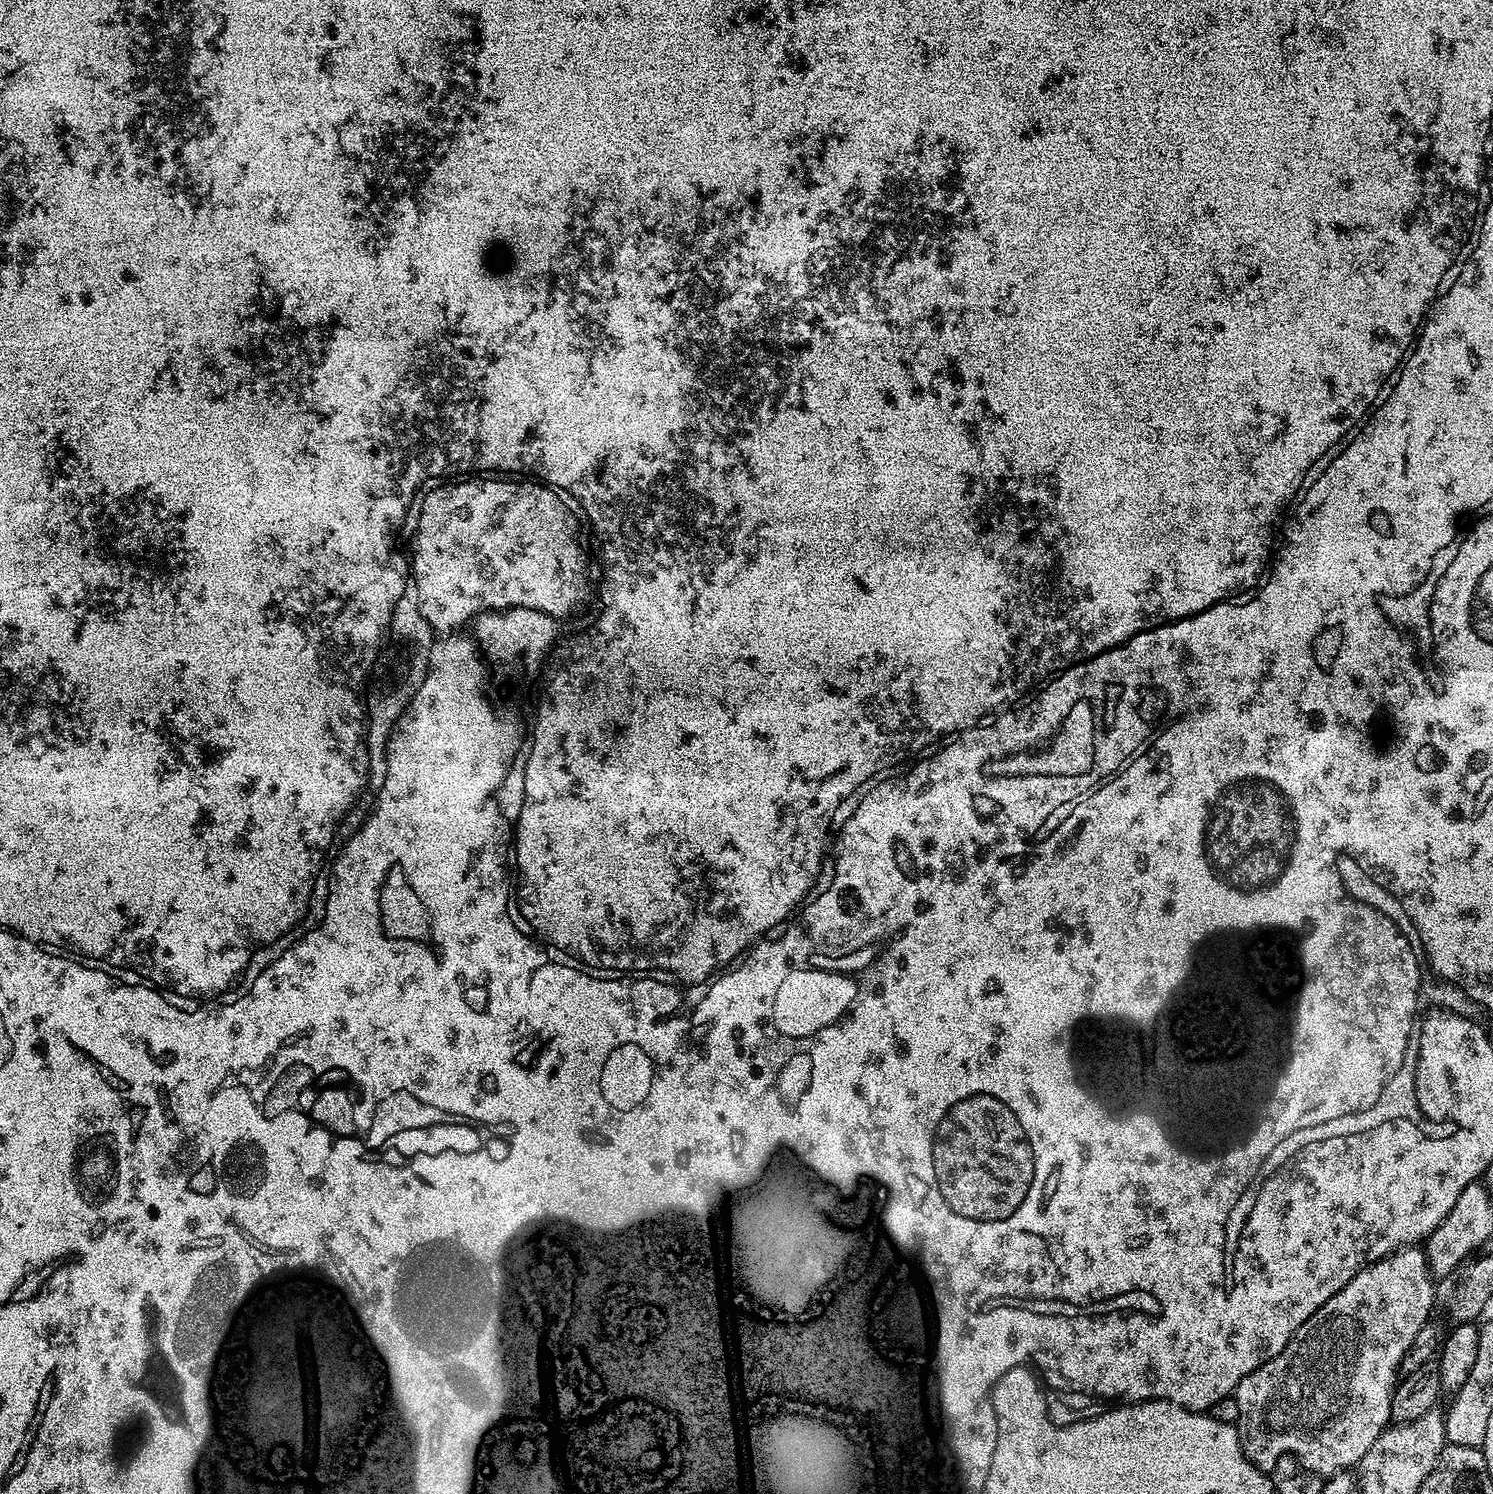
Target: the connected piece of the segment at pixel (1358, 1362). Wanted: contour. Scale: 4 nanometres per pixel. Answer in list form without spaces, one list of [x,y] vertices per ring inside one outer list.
[[[1401,1247],[1357,1272],[1346,1287],[1304,1323],[1298,1335],[1273,1360],[1242,1378],[1234,1401],[1240,1411],[1240,1445],[1251,1464],[1272,1470],[1281,1458],[1291,1456],[1300,1462],[1301,1469],[1329,1478],[1336,1472],[1355,1469],[1366,1450],[1389,1427],[1399,1364],[1415,1335],[1433,1315],[1434,1277],[1428,1268],[1427,1255],[1416,1248],[1419,1247]]]

